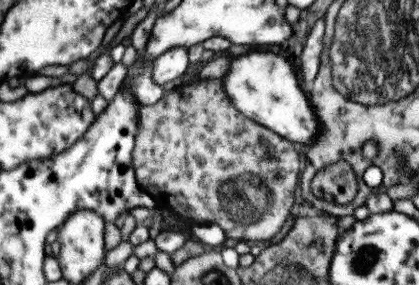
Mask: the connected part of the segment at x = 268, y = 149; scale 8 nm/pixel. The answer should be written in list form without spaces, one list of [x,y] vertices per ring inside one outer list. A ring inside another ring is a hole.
[[[195,78],[191,82],[183,83],[174,90],[166,91],[165,94],[154,105],[139,105],[138,133],[133,149],[132,167],[140,187],[150,197],[154,198],[156,206],[170,211],[176,217],[193,224],[219,225],[225,236],[236,241],[265,241],[272,239],[282,226],[288,224],[290,207],[294,203],[294,189],[299,186],[300,153],[298,147],[289,139],[275,134],[274,131],[248,119],[240,113],[230,101],[223,88],[223,78]]]

